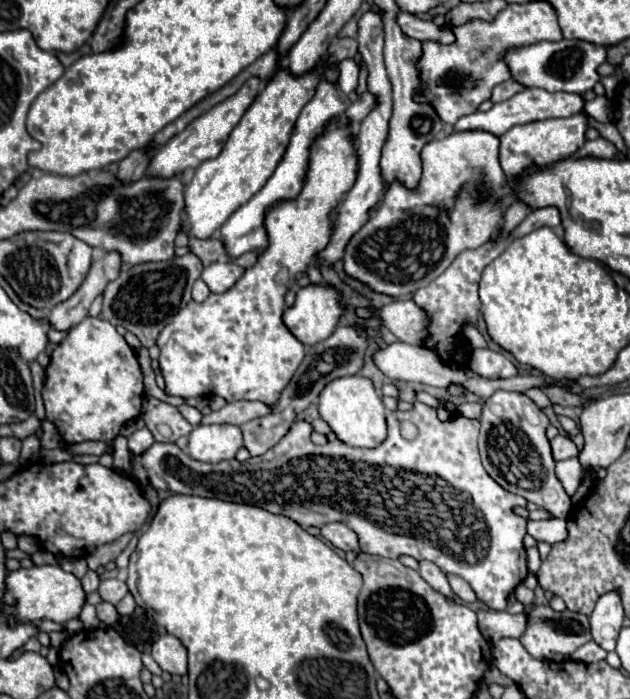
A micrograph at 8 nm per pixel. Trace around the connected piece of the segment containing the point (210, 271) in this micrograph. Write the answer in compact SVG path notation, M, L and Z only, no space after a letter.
M212 262L204 268L202 280L208 284L212 292L226 292L234 286L234 282L242 276L244 268L232 264L232 262Z

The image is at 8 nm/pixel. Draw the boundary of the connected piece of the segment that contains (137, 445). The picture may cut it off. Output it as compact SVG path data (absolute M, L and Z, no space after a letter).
M142 428L142 430L134 432L134 434L128 438L128 448L130 448L134 454L144 452L144 450L146 450L148 446L152 446L152 444L154 444L154 438L152 438L152 434L150 434L148 428Z

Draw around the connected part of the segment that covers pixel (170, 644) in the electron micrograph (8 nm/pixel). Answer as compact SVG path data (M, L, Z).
M172 634L160 636L158 642L154 642L154 646L152 646L152 658L160 664L160 668L164 672L178 674L178 676L188 674L188 650Z

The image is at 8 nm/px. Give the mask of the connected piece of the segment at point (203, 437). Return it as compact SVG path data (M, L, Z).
M232 424L194 426L190 432L190 456L202 462L232 460L242 446L242 432Z

